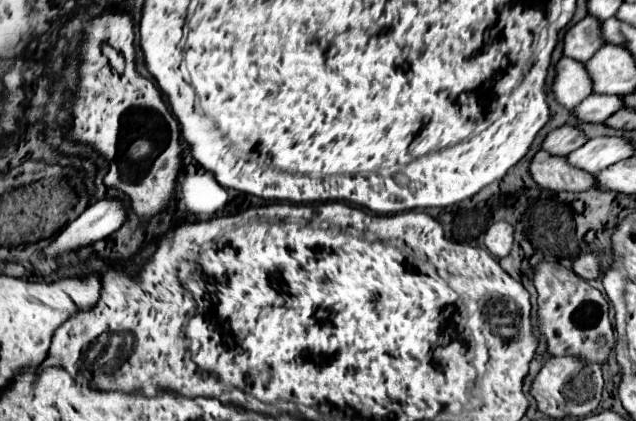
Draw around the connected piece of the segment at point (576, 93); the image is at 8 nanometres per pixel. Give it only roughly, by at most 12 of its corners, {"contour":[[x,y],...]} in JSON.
{"contour":[[561,57],[551,93],[567,109],[591,95],[583,63]]}

